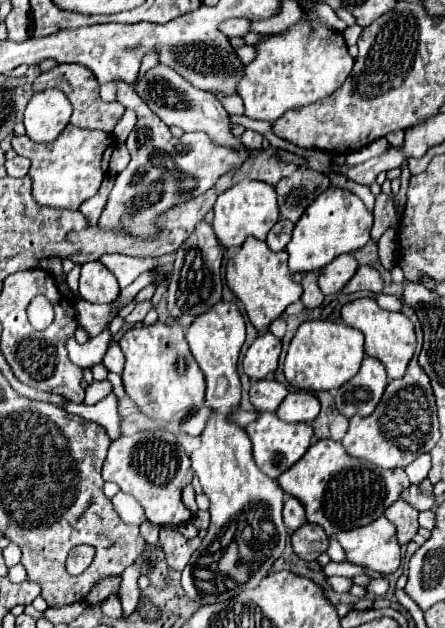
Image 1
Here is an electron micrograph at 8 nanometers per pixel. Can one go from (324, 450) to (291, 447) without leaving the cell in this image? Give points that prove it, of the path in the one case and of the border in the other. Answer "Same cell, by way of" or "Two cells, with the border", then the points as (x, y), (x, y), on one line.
Two cells, with the border (277, 480), (278, 477), (282, 475), (282, 473), (288, 471), (288, 469), (290, 469), (290, 467), (292, 467), (294, 463), (297, 463), (311, 446)

